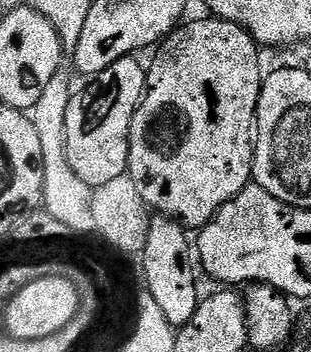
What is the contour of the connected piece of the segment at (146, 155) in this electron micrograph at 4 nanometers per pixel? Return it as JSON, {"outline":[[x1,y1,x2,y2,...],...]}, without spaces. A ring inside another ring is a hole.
{"outline":[[204,16,198,22,186,21,184,24,177,27,164,42,156,47,157,55,153,58,153,63,148,63,147,73,145,76,145,92,151,99,165,98,165,102,169,106,177,106,177,110,181,114,185,114,185,139,181,142,181,147,178,150,173,150,170,154,164,154,159,147,153,143,152,126,156,124,157,118,153,113,156,112,157,106,153,102,146,101,143,106,144,112,138,112,131,120,131,128,129,129,129,169,128,177,132,178,134,184,138,188,138,194,141,197,144,205,150,211,156,212,158,215,172,218,174,222,180,222,186,228,200,228,205,226,212,218,214,218,226,204,234,198,240,190,244,190,250,185,253,176,253,148,255,145,255,123,257,120,257,101,259,100,259,92,261,91,261,83,263,81,263,69,261,70,261,58,259,47,253,41,252,34,248,30,244,30,241,26,236,26,234,22,224,22,222,18,212,16]]}

